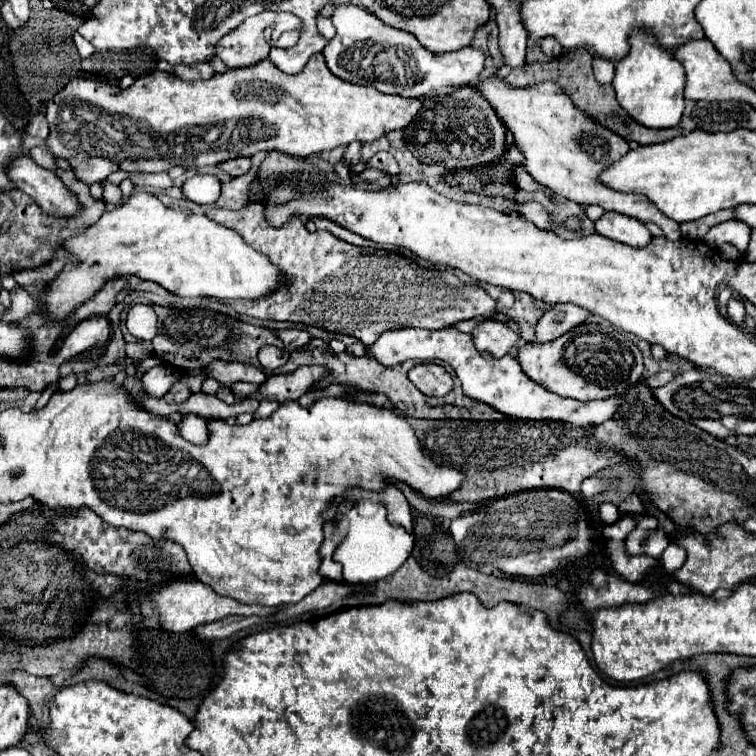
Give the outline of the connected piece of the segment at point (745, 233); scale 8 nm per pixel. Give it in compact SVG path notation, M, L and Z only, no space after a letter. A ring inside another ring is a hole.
M731 219L731 221L725 221L725 223L719 223L715 227L711 227L705 235L705 243L713 249L721 247L723 243L731 243L735 245L741 253L747 249L751 241L751 227L743 221L737 221L737 219Z

